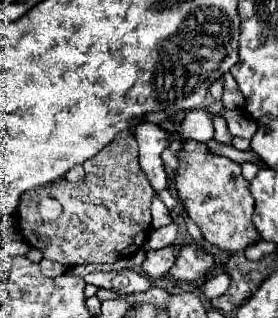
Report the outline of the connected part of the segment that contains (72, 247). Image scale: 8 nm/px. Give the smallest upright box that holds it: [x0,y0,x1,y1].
[18,132,156,266]

